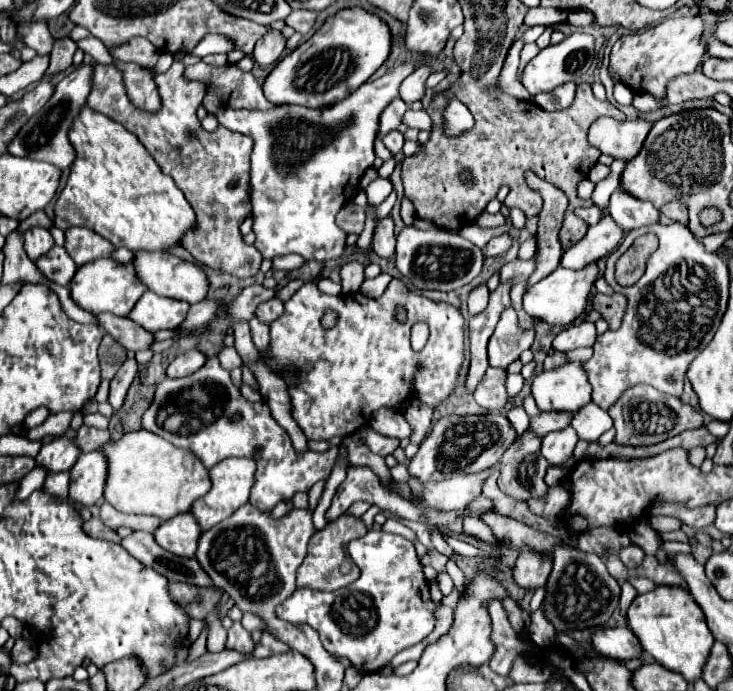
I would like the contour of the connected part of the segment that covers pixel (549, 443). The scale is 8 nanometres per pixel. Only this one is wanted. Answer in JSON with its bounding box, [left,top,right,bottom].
[542,426,578,470]

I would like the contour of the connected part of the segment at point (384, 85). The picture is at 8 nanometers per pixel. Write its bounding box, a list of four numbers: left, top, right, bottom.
[218,58,424,260]

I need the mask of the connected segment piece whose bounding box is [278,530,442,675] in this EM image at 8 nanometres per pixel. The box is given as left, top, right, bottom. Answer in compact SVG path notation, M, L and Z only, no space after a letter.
M368 530L366 536L352 540L348 552L360 568L360 578L336 592L296 590L278 614L296 624L304 622L320 634L320 642L334 658L348 658L361 674L377 672L404 648L422 642L434 630L434 612L442 602L430 598L424 566L416 556L414 544L402 536Z

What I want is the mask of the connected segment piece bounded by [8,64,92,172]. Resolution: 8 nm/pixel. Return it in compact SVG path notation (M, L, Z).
M84 64L82 68L74 68L72 74L68 74L64 80L60 80L58 86L54 88L54 94L42 106L42 110L36 112L22 126L20 134L8 146L8 152L12 156L48 162L48 164L54 164L56 168L60 168L62 172L68 172L68 166L72 166L72 158L76 156L76 152L72 150L72 146L68 142L68 126L72 124L72 118L76 118L76 110L80 110L80 106L86 104L90 80L92 80L92 66L90 64Z

